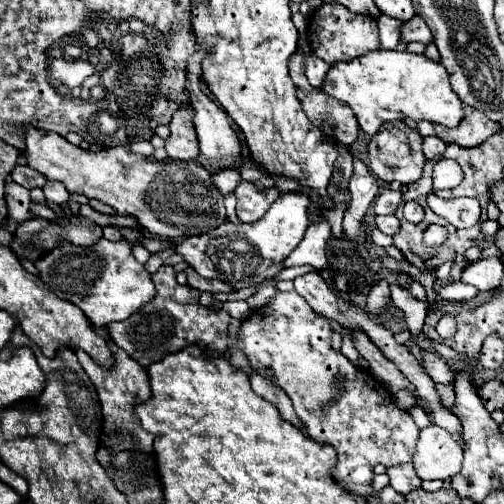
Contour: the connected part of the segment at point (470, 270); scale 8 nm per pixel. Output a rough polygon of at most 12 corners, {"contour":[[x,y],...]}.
{"contour":[[499,258],[469,264],[461,282],[479,292],[501,284],[503,264]]}

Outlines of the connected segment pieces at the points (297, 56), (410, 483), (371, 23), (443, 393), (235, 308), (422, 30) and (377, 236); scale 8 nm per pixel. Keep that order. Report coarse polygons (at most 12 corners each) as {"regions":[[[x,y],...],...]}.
{"regions":[[[299,46],[289,58],[289,74],[295,86],[315,90],[307,82],[305,48]],[[413,464],[387,468],[389,486],[399,494],[421,488]],[[323,4],[309,46],[325,62],[379,50],[371,16]],[[435,384],[437,394],[445,408],[455,402],[453,386]],[[225,302],[219,308],[237,320],[249,314],[245,302]],[[415,16],[401,26],[401,42],[429,44],[431,30]],[[363,224],[372,235],[373,242],[381,247],[393,245],[393,238],[375,226]]]}

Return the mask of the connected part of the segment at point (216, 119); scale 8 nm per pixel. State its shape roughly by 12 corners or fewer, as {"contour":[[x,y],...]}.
{"contour":[[203,46],[187,60],[187,92],[215,186],[241,182],[241,144],[223,110],[201,92]]}

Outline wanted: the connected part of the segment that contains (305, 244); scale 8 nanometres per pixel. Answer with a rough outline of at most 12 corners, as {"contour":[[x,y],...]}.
{"contour":[[321,216],[307,228],[285,266],[331,270],[331,226]]}

